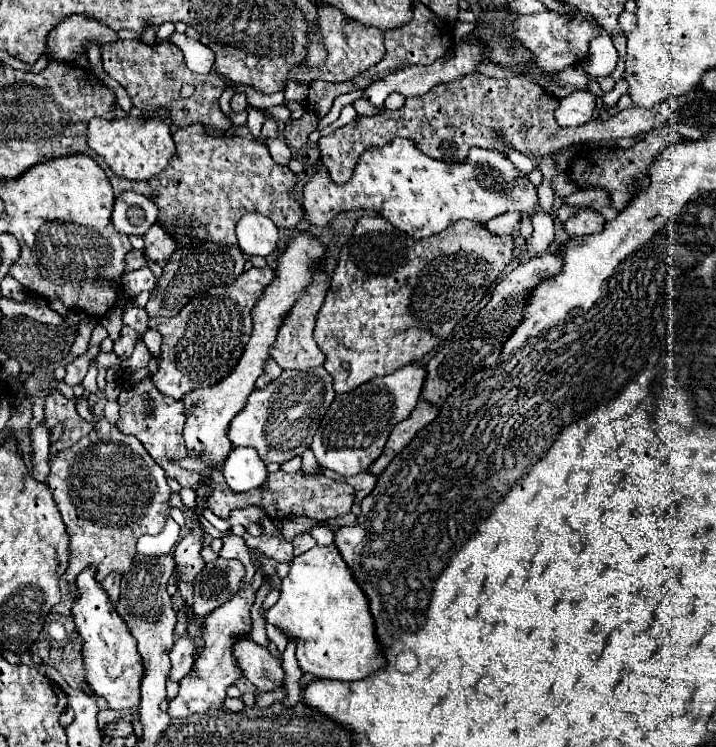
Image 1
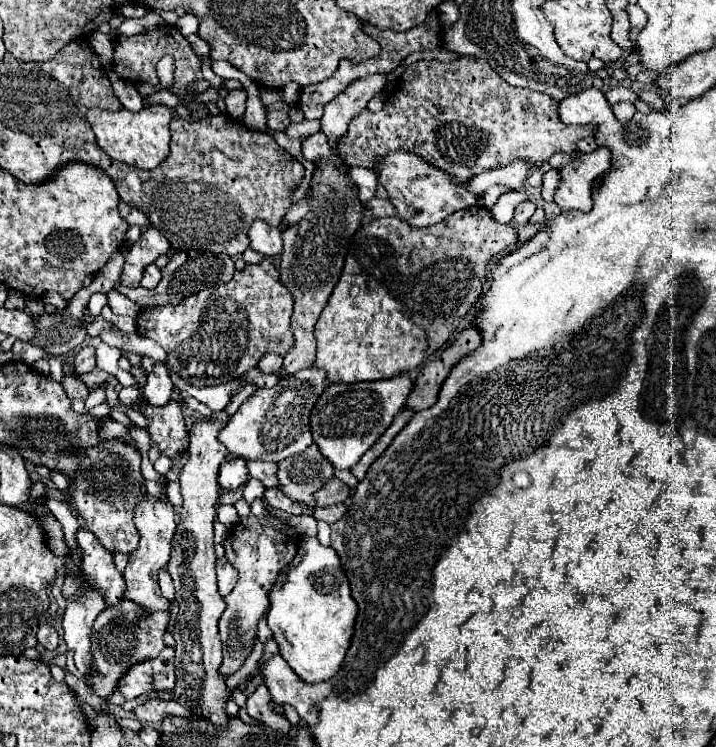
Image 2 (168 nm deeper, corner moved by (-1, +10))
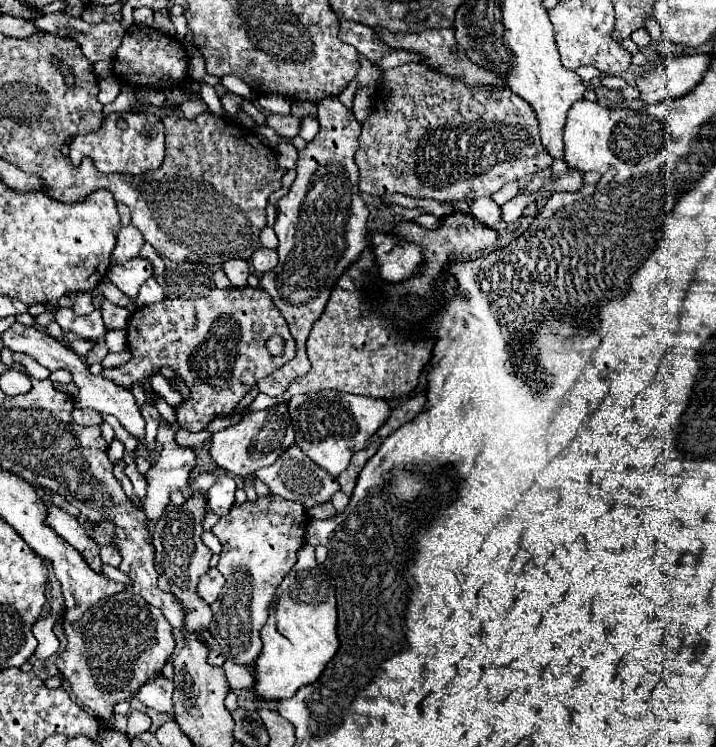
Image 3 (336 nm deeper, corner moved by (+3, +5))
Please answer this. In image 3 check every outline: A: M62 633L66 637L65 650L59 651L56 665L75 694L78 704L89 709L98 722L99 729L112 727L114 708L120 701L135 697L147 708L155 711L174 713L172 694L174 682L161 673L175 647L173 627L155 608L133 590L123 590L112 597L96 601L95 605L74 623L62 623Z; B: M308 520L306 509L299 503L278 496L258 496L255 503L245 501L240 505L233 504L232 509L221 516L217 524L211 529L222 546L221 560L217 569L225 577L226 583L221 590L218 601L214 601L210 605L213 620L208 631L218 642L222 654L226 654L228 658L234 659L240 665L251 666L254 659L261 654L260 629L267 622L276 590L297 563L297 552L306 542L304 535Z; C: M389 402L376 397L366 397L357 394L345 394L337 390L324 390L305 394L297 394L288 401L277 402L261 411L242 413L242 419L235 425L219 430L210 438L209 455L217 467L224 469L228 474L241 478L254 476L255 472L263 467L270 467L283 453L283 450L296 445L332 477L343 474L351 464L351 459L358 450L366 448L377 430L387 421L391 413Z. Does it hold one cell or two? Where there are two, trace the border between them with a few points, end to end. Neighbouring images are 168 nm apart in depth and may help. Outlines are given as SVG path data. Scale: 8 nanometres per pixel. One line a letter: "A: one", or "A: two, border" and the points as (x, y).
A: two, border (160, 673), (148, 679), (133, 694), (134, 696)
B: one
C: two, border (288, 402), (287, 414), (295, 430), (295, 444)

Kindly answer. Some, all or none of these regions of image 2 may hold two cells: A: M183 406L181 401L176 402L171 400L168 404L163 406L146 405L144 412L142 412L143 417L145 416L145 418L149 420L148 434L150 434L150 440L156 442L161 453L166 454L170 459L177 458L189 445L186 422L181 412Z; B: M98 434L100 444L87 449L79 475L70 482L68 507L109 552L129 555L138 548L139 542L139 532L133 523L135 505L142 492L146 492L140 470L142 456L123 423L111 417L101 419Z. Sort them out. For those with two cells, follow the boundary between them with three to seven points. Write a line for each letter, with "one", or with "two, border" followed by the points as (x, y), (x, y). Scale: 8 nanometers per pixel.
A: one
B: two, border (100, 441), (119, 439), (137, 449)

